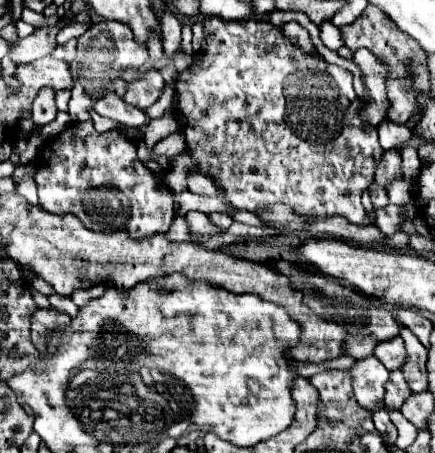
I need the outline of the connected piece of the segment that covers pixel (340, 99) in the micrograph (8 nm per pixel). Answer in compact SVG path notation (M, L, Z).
M213 16L205 18L203 26L207 50L175 82L175 106L187 152L171 158L171 172L165 176L165 184L171 191L178 194L187 190L187 176L203 174L221 184L227 200L235 208L261 212L265 202L283 202L301 216L343 216L357 226L373 224L361 204L361 194L373 182L383 148L379 146L375 126L369 126L359 116L361 102L351 84L353 74L325 60L305 58L297 62L291 56L292 44L279 27L268 21L225 20Z

